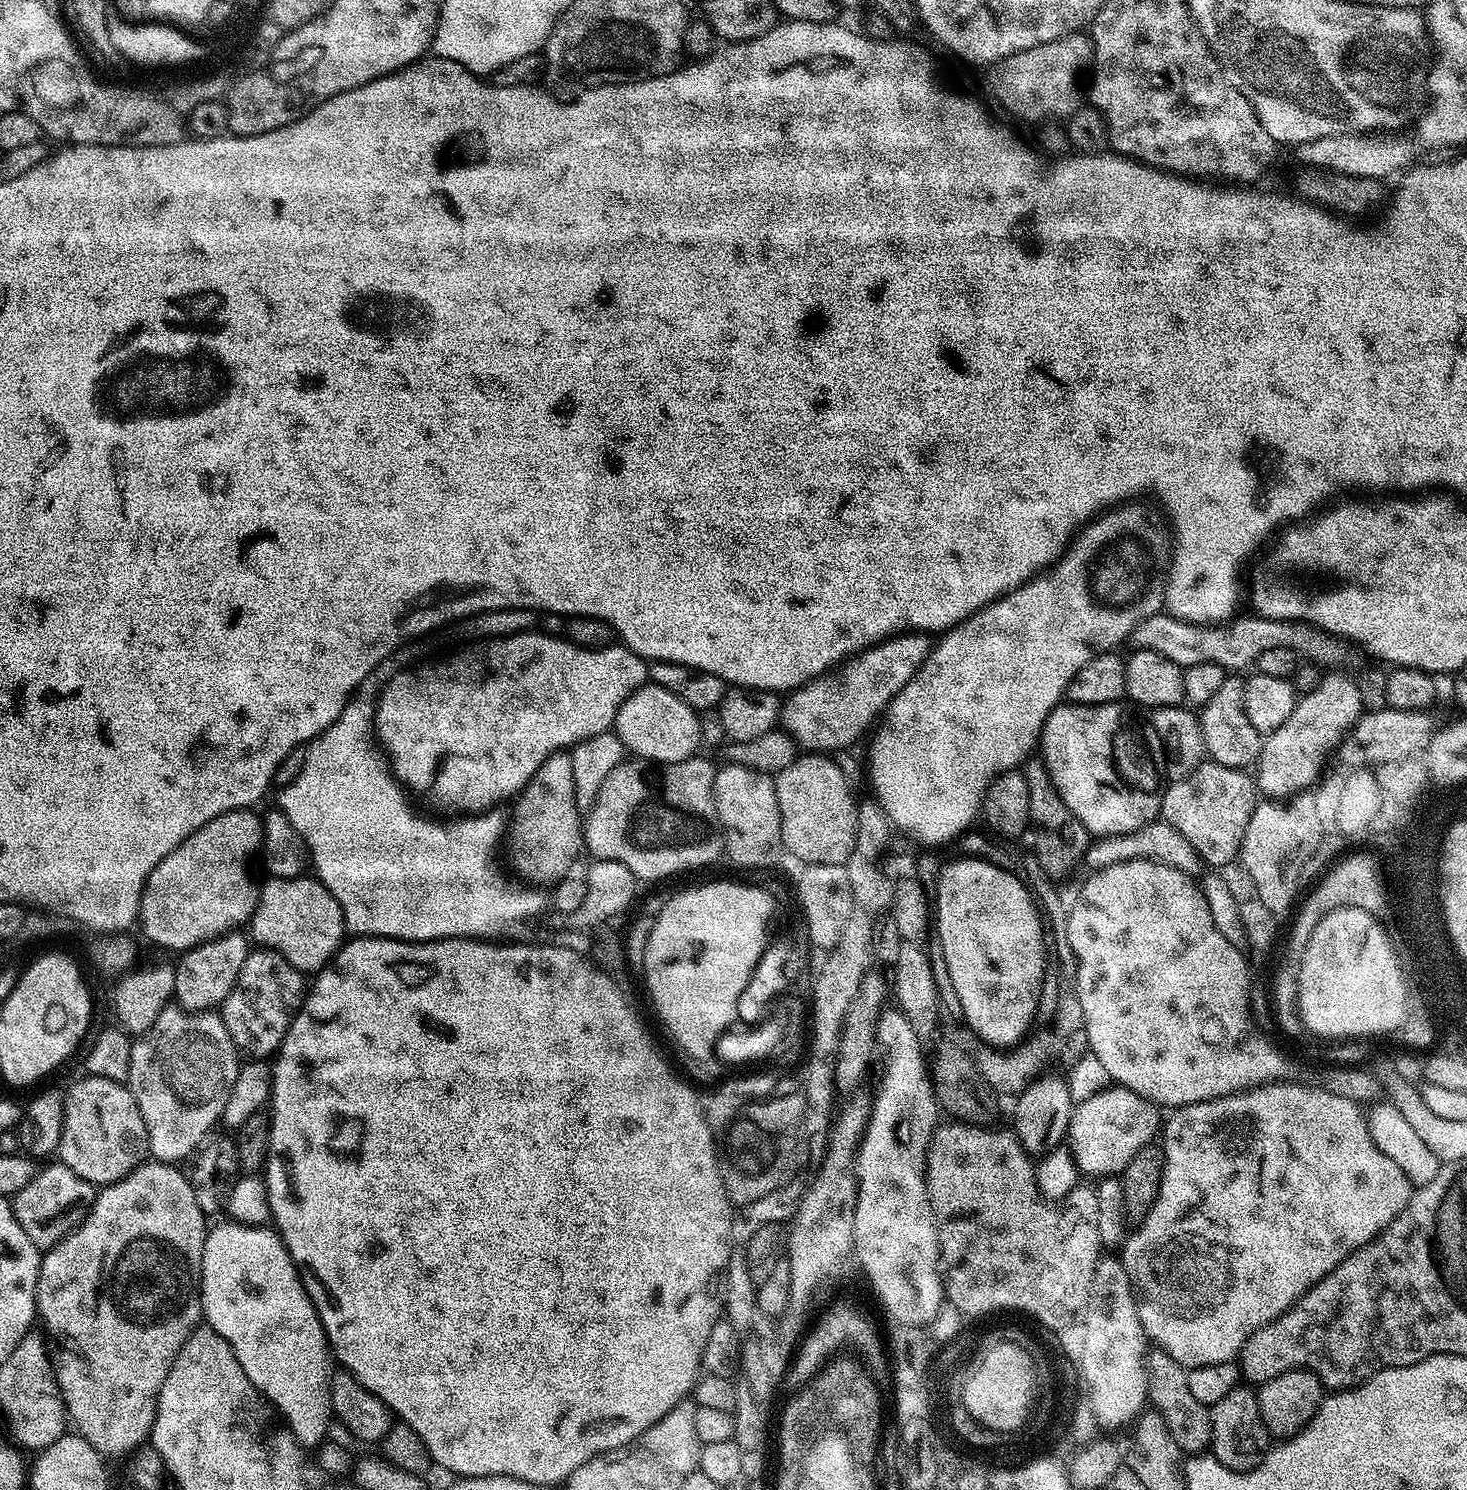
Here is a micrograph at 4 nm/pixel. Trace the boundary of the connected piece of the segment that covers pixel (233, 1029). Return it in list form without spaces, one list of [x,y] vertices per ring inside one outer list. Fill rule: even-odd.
[[[256,946],[249,951],[246,962],[242,962],[238,982],[234,982],[234,990],[226,994],[218,1015],[224,1020],[226,1030],[237,1049],[245,1057],[268,1058],[284,1041],[284,1035],[288,1032],[290,1022],[296,1017],[296,1011],[303,1004],[305,995],[305,973],[290,966],[290,962],[282,958],[282,954]]]

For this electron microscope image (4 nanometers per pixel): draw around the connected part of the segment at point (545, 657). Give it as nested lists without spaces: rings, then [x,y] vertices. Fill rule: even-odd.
[[[531,630],[508,637],[485,639],[483,642],[473,643],[473,648],[464,648],[453,656],[445,658],[441,664],[433,668],[413,667],[407,672],[398,673],[385,686],[376,704],[376,732],[378,739],[392,765],[392,771],[405,789],[432,788],[432,796],[444,804],[453,804],[456,810],[469,810],[478,814],[491,809],[498,800],[511,801],[513,797],[524,791],[525,786],[532,781],[532,776],[546,762],[546,758],[555,752],[571,749],[583,744],[586,740],[593,740],[596,736],[605,735],[615,725],[616,715],[620,704],[630,698],[638,689],[649,683],[648,664],[643,656],[633,652],[623,643],[617,642],[607,648],[583,648],[573,644],[571,640],[561,636],[547,636],[539,630]]]

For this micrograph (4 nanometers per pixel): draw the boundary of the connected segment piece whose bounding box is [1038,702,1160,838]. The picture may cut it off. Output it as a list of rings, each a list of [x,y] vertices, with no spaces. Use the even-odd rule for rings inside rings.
[[[1061,702],[1046,718],[1038,741],[1039,755],[1058,794],[1062,794],[1062,802],[1074,810],[1078,822],[1096,838],[1133,832],[1160,816],[1160,808],[1152,796],[1124,792],[1120,784],[1116,784],[1116,776],[1112,776],[1114,766],[1108,736],[1120,721],[1120,707],[1119,703],[1086,706]]]

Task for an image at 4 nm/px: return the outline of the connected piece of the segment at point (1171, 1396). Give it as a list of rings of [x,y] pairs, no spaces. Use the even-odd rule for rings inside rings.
[[[1159,1350],[1147,1353],[1148,1370],[1148,1404],[1160,1415],[1170,1430],[1170,1438],[1180,1447],[1181,1453],[1200,1454],[1211,1445],[1212,1427],[1210,1426],[1209,1405],[1198,1402],[1190,1391],[1188,1369],[1182,1367],[1178,1360],[1170,1358],[1170,1354]]]

